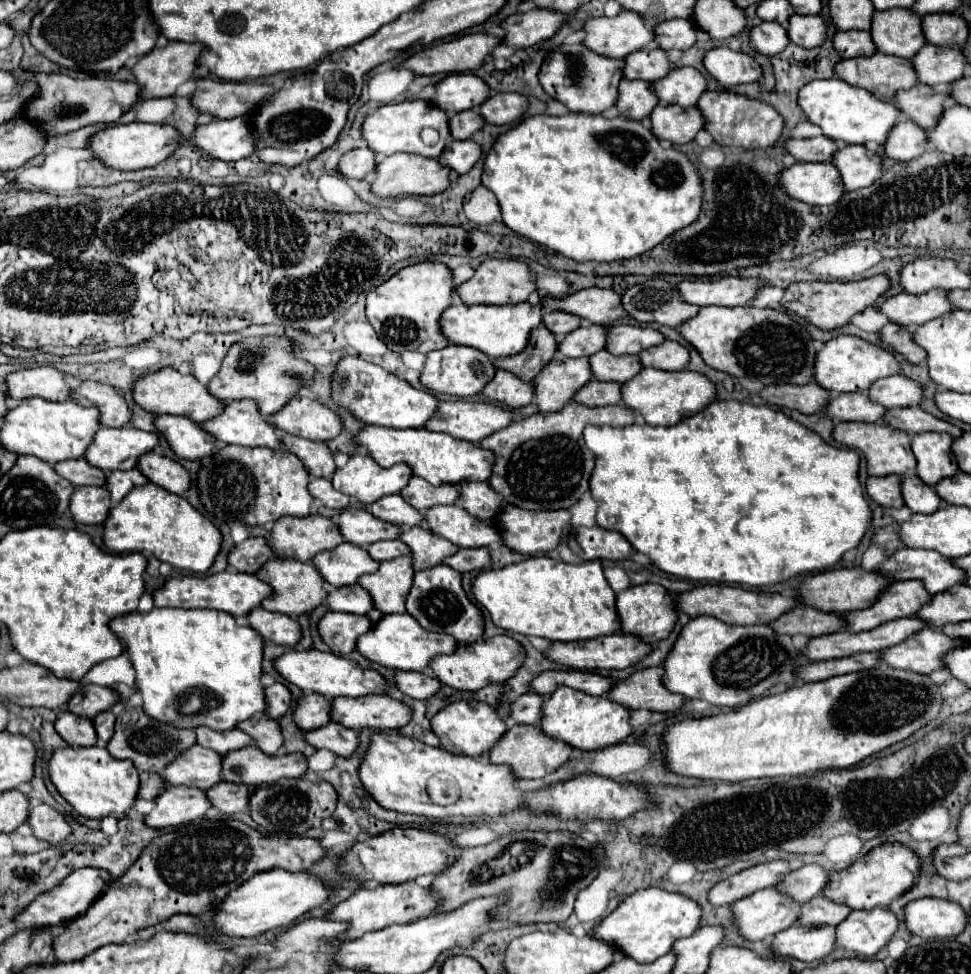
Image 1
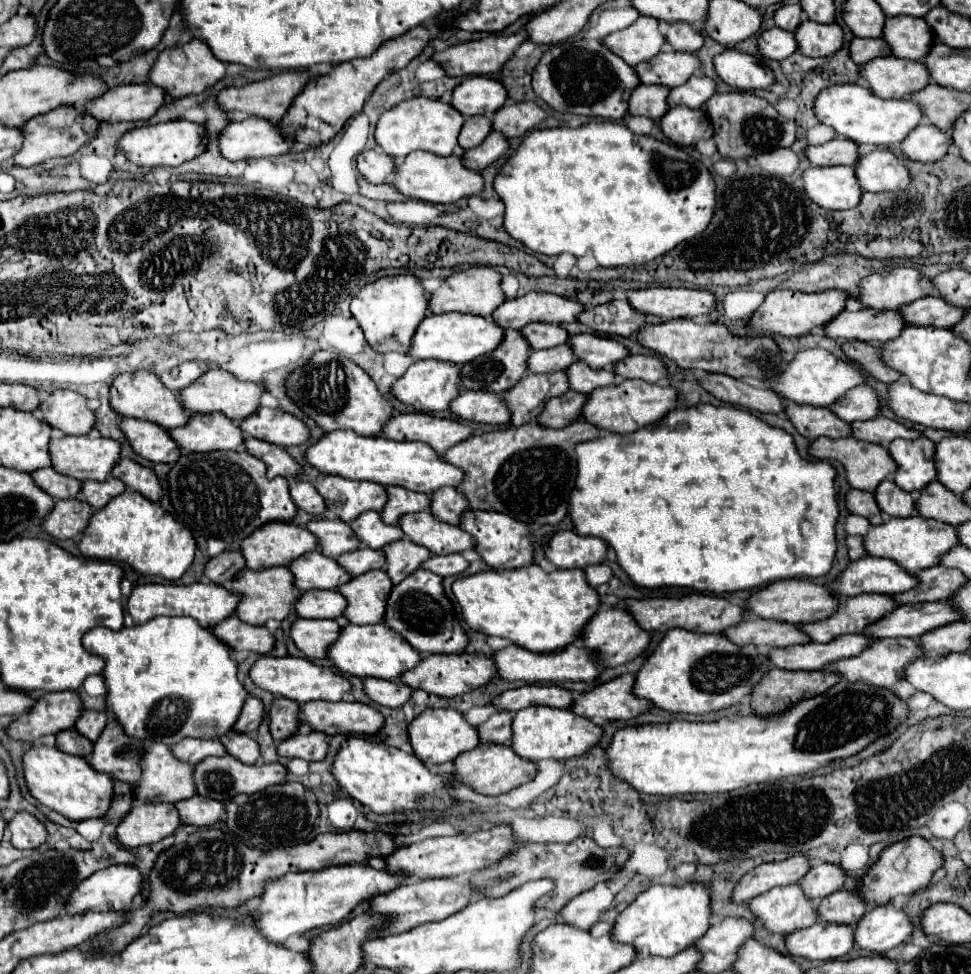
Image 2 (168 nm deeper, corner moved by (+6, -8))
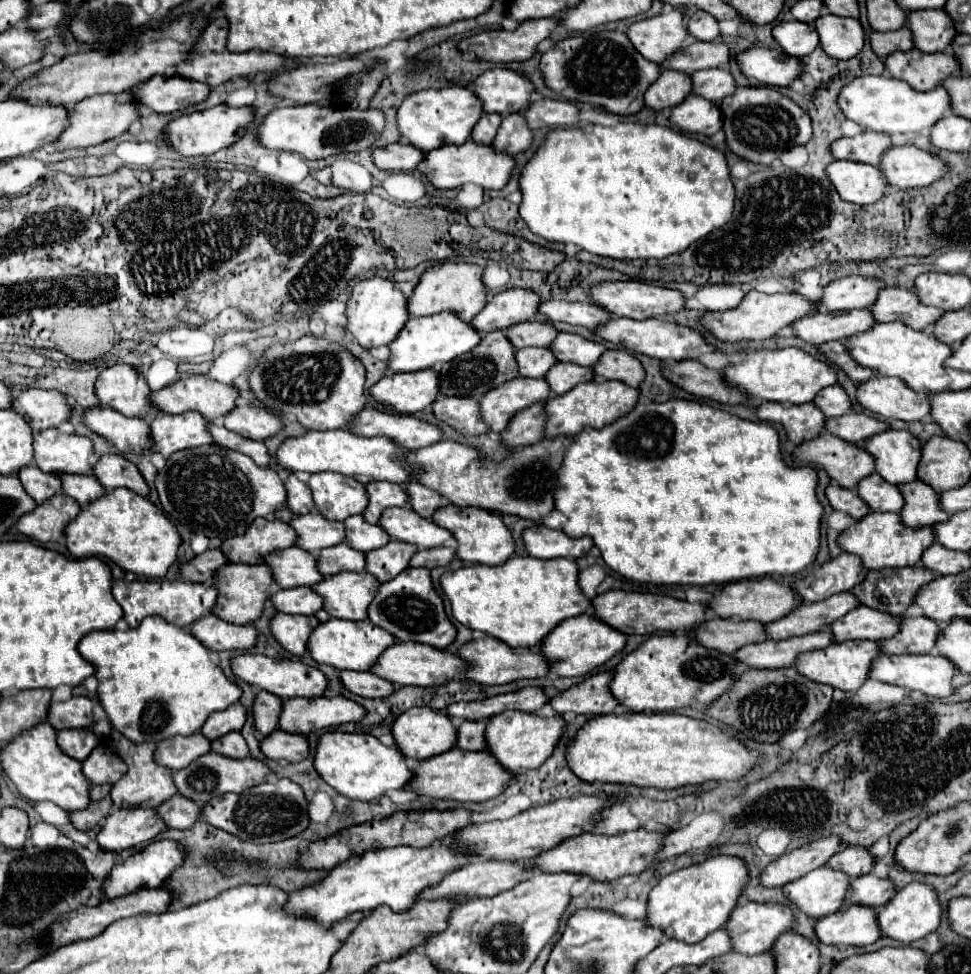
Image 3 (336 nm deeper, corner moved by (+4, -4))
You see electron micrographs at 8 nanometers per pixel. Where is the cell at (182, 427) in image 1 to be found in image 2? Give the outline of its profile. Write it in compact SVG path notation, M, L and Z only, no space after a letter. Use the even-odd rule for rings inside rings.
M124 418L120 422L120 430L124 432L132 450L150 462L174 464L180 458L178 444L174 444L168 432L158 424L148 424L146 420L136 418Z

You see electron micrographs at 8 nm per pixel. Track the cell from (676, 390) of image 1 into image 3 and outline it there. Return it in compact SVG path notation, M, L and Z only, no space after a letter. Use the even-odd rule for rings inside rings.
M604 380L604 382L584 382L572 388L568 394L556 396L546 404L550 410L550 424L546 424L546 438L554 436L576 436L582 432L582 428L604 428L616 422L618 418L630 414L634 410L636 400L640 396L638 388L630 388L624 382L618 380Z

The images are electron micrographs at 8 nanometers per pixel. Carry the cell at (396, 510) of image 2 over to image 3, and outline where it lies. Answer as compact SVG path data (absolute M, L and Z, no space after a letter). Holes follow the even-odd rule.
M370 482L366 484L368 490L368 508L364 512L364 518L370 524L378 524L382 512L390 506L408 506L410 496L400 484L392 482Z

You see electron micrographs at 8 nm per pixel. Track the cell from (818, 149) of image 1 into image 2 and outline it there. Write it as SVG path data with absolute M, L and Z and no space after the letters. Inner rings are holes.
M834 138L822 146L808 146L806 156L814 166L836 166L836 164L854 166L856 160L860 158L858 144L852 144L852 140L844 138Z

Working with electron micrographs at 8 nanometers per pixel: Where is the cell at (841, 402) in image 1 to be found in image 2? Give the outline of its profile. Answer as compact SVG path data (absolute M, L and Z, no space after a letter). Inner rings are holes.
M788 402L784 414L794 424L794 428L808 440L816 440L818 436L828 436L828 438L850 436L850 424L836 418L830 408L812 408L808 404L800 406Z

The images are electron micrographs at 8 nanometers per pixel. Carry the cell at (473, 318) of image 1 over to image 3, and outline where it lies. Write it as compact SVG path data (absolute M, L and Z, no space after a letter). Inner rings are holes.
M440 312L432 316L412 316L394 344L390 344L392 356L388 360L388 366L392 372L416 372L424 368L432 368L444 362L450 362L472 348L476 348L482 340L482 334L468 322L462 322L454 312Z

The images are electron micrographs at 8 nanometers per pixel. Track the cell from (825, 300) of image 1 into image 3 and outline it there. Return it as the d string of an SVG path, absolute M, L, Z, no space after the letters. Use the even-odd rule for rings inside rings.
M748 292L742 304L734 310L724 310L724 312L706 312L702 318L702 324L714 332L718 340L726 342L740 342L740 340L766 340L776 336L782 328L788 324L794 324L802 316L808 316L818 310L818 302L810 300L806 296L794 294L794 292L784 292L784 294L762 294L762 292Z

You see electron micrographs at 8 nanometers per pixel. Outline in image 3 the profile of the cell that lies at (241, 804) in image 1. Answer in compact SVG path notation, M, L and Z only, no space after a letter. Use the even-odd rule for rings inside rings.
M174 796L158 806L158 814L164 818L168 828L192 828L202 816L202 806L186 796Z

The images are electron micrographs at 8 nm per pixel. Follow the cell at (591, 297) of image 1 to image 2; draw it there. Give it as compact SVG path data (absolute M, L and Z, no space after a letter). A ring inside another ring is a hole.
M528 292L514 300L504 300L496 312L492 312L492 320L500 328L522 330L530 322L576 322L578 312L582 312L582 304L556 296L556 294L540 294Z

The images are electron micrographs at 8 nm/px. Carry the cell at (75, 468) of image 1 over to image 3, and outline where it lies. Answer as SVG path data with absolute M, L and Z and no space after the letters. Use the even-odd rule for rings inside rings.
M36 464L24 466L18 472L18 478L22 480L26 492L38 502L42 504L44 500L48 500L54 494L62 492L62 480L58 474L46 474L40 468L36 468Z

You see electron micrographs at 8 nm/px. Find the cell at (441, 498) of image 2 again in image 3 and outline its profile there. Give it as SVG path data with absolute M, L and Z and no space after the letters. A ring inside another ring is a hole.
M420 482L406 484L406 492L410 492L410 508L424 518L432 518L434 512L446 504L438 492Z

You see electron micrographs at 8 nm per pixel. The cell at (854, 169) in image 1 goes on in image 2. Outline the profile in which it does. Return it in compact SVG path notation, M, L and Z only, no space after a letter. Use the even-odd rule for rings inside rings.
M876 150L862 156L856 164L856 174L866 192L896 192L908 188L908 182L912 182L904 160L890 150Z

